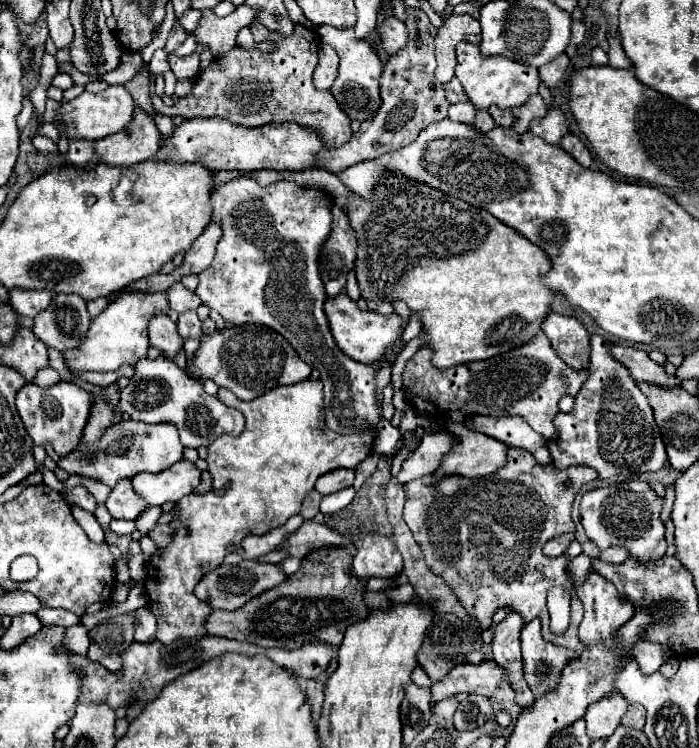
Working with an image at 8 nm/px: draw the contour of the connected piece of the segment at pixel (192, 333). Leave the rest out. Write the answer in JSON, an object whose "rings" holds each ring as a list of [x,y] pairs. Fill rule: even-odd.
{"rings":[[[194,310],[182,312],[178,316],[176,328],[182,338],[202,338],[202,322],[198,320]]]}

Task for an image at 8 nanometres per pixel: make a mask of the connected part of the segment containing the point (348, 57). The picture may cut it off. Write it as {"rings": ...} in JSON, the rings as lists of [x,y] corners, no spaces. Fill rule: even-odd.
{"rings":[[[322,25],[318,28],[318,36],[322,42],[336,48],[340,56],[340,72],[330,88],[340,108],[350,116],[350,120],[360,120],[360,122],[370,120],[376,114],[376,108],[380,108],[380,86],[378,86],[382,74],[380,54],[364,38],[356,40],[352,28],[338,30],[330,25]]]}

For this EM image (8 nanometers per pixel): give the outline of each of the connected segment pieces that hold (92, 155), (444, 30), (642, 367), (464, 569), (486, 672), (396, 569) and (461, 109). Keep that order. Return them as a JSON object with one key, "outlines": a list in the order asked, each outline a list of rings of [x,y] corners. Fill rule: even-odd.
{"outlines":[[[[70,140],[68,152],[64,154],[66,162],[72,166],[78,166],[78,168],[84,168],[86,164],[98,164],[100,160],[92,146],[94,146],[92,140]]],[[[452,14],[450,18],[446,18],[444,26],[438,30],[436,38],[434,38],[434,46],[436,46],[436,78],[446,84],[452,76],[454,76],[454,68],[456,68],[456,54],[454,48],[458,42],[474,42],[480,44],[480,22],[468,14]]],[[[612,344],[610,352],[612,352],[614,360],[620,360],[620,364],[624,364],[628,368],[630,376],[636,382],[640,380],[640,382],[650,382],[650,384],[658,384],[658,386],[678,386],[680,384],[678,378],[666,376],[664,368],[658,366],[656,362],[652,362],[644,350]]],[[[508,448],[504,468],[492,472],[488,482],[472,482],[460,476],[432,482],[430,476],[424,476],[404,484],[404,520],[424,552],[428,568],[444,578],[468,614],[478,620],[480,630],[492,628],[492,614],[508,606],[522,614],[526,622],[540,618],[542,636],[548,642],[578,652],[578,626],[582,620],[580,598],[572,596],[570,626],[562,636],[552,634],[546,608],[548,588],[572,588],[572,580],[566,576],[570,558],[564,554],[550,558],[542,548],[550,538],[574,532],[574,522],[570,518],[574,496],[584,484],[596,478],[598,474],[592,468],[572,466],[556,470],[552,464],[540,466],[526,450]],[[568,480],[570,486],[566,486]]],[[[484,660],[478,666],[474,664],[458,664],[444,676],[444,680],[438,680],[430,686],[432,690],[432,706],[448,696],[454,696],[458,692],[476,692],[482,696],[492,696],[492,690],[500,682],[510,682],[508,672],[500,668],[494,660]]],[[[368,534],[354,542],[358,554],[354,556],[354,574],[360,578],[394,578],[402,572],[402,556],[390,538],[380,534]]],[[[470,102],[450,104],[450,110],[448,110],[448,118],[450,120],[464,122],[464,124],[472,124],[474,122],[474,114],[476,114],[476,108]]]]}

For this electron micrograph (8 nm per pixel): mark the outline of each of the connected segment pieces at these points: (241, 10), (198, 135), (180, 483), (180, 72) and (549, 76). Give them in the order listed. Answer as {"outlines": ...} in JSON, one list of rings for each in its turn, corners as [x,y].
{"outlines":[[[[246,4],[238,6],[226,18],[218,18],[212,10],[202,10],[194,38],[198,44],[208,46],[216,58],[224,56],[230,48],[236,46],[236,34],[240,32],[240,28],[250,26],[256,16],[258,12],[254,8],[246,8]]],[[[190,118],[176,126],[170,138],[160,138],[156,160],[202,162],[212,170],[304,170],[316,164],[314,156],[322,148],[322,138],[310,128],[300,128],[300,124],[244,128],[220,118]]],[[[180,460],[158,474],[136,474],[132,478],[136,494],[150,506],[162,506],[164,502],[178,502],[180,498],[192,494],[198,484],[200,484],[200,470],[188,460]]],[[[172,54],[168,62],[170,62],[170,68],[172,68],[172,72],[176,74],[178,80],[182,80],[182,78],[192,78],[192,76],[196,74],[198,54],[190,54],[190,56],[184,56],[184,58]]],[[[558,56],[556,60],[552,60],[552,64],[544,64],[544,68],[538,70],[542,82],[546,82],[548,88],[554,88],[564,78],[564,72],[566,72],[568,64],[570,64],[568,56]]]]}

